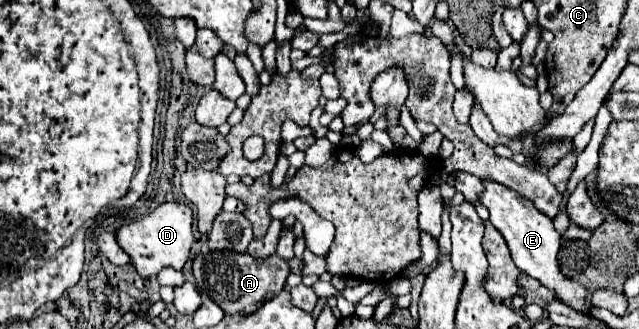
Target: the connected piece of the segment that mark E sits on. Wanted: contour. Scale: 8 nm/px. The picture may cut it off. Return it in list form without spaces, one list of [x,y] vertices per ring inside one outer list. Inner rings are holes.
[[[482,179],[482,183],[484,183],[484,191],[478,197],[480,197],[482,205],[490,211],[490,223],[506,239],[516,267],[520,267],[520,271],[524,271],[526,275],[538,279],[542,285],[554,289],[556,295],[568,307],[588,313],[586,289],[580,283],[570,281],[560,273],[560,267],[556,261],[556,253],[560,249],[560,233],[554,229],[552,219],[548,219],[548,215],[544,215],[542,211],[536,211],[536,207],[532,207],[530,199],[516,195],[516,191],[508,191],[508,187],[504,187],[502,183],[496,183],[492,179]]]

